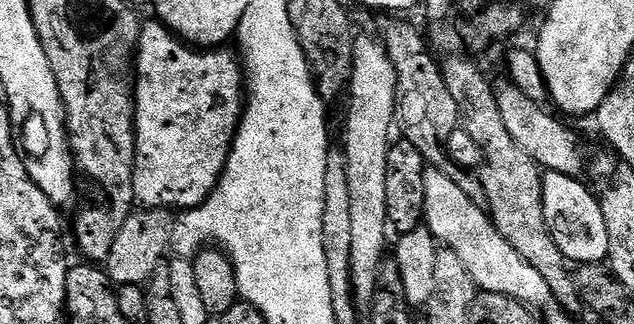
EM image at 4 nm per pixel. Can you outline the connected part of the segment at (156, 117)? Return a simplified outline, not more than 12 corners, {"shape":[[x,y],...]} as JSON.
{"shape":[[148,20],[135,58],[144,209],[196,209],[245,108],[227,47]]}

